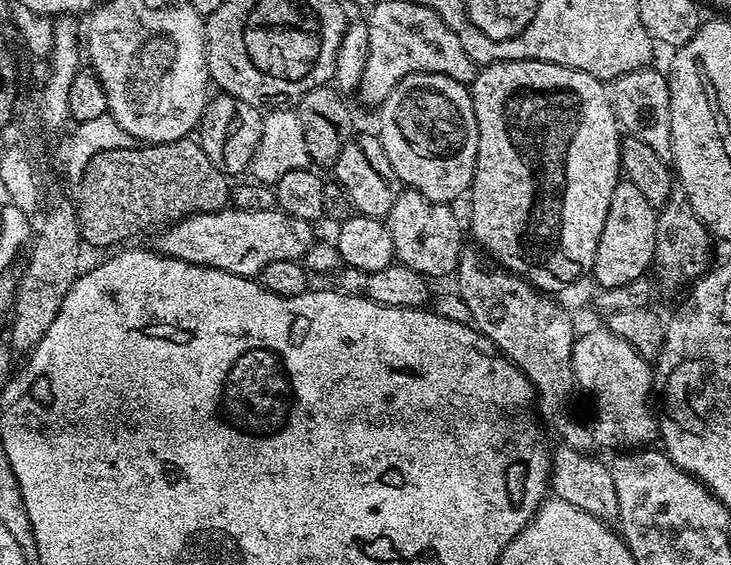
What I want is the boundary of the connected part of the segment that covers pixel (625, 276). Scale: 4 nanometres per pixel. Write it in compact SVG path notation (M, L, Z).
M621 179L614 186L614 194L610 194L610 210L606 210L606 222L598 238L598 250L594 254L591 270L591 275L596 276L600 288L626 286L653 267L657 211L634 187L634 182Z

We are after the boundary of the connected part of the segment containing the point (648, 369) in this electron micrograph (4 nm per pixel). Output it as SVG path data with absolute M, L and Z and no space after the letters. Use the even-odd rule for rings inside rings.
M607 328L592 330L585 335L583 333L577 337L572 347L572 365L577 387L590 396L594 408L590 427L595 445L622 450L651 443L651 439L657 437L658 422L655 413L650 413L652 396L654 400L654 372L651 363L642 359L625 339L618 338Z

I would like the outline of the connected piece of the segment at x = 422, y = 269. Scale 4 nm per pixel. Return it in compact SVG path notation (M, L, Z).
M401 191L398 202L394 202L394 210L386 217L390 238L394 238L396 260L426 278L451 277L460 261L462 241L460 224L450 209L448 204L434 202L420 192Z

